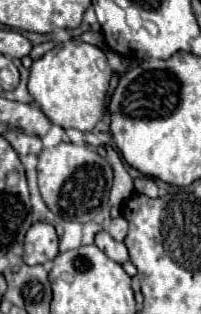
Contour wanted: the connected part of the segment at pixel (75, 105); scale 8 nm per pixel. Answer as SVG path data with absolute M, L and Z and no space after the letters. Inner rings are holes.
M73 38L57 44L53 50L33 62L29 74L29 94L53 124L91 132L95 124L103 118L103 100L109 78L111 68L103 50Z

